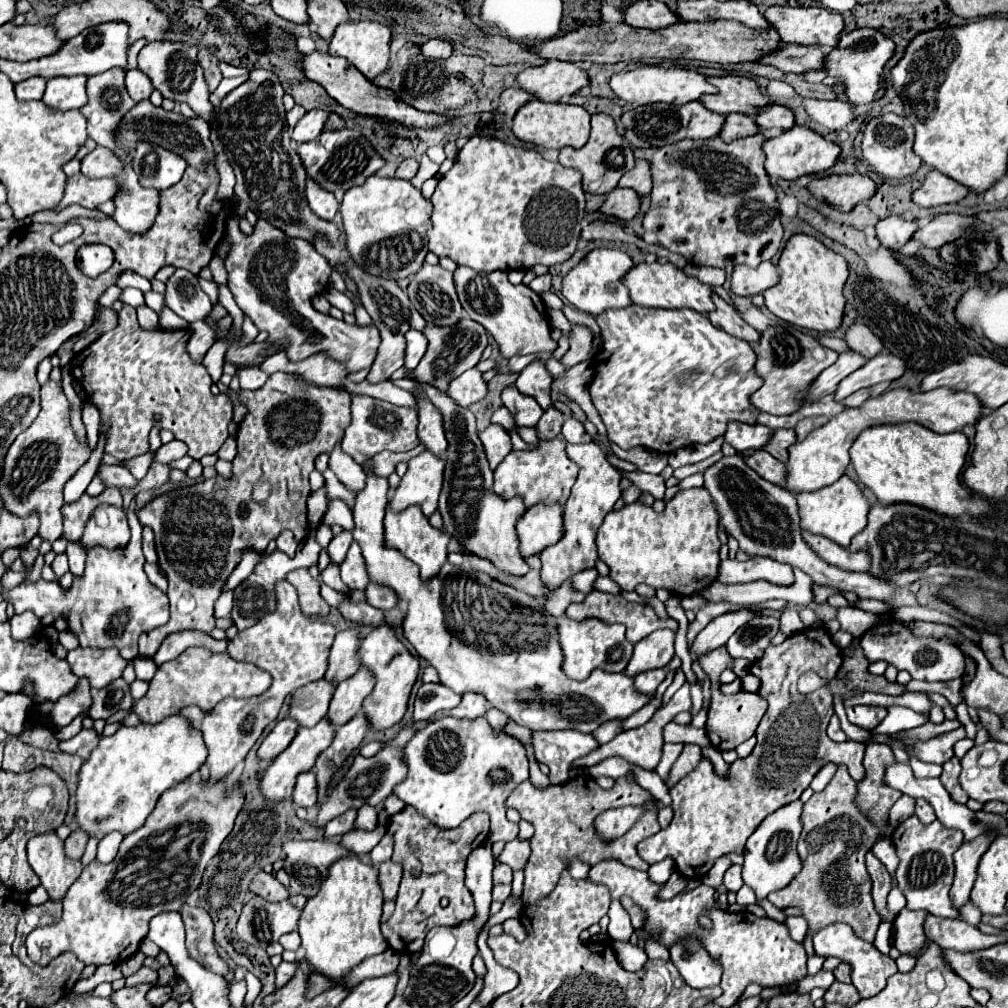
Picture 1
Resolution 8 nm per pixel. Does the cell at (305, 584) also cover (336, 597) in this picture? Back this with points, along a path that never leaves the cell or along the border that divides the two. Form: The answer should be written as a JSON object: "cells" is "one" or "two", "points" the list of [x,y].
{"cells":"two","points":[[321,582],[321,597],[331,606],[331,608]]}

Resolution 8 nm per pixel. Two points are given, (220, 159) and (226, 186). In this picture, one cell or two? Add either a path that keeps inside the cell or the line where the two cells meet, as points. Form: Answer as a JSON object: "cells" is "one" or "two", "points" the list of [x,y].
{"cells":"one","points":[[226,173]]}

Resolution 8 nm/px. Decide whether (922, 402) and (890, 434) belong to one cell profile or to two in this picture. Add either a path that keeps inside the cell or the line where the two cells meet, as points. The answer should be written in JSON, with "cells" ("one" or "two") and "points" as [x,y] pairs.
{"cells":"two","points":[[863,433],[864,429],[868,429],[868,427],[897,425],[907,422],[919,423],[921,426],[926,427],[926,429],[933,431]]}

